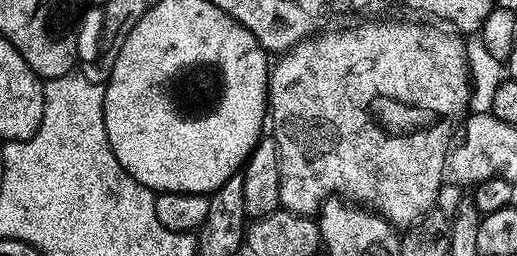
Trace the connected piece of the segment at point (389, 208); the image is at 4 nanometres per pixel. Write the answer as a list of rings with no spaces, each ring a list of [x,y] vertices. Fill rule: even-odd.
[[[367,22],[356,30],[343,30],[340,34],[312,36],[298,42],[282,55],[279,63],[269,70],[269,134],[274,138],[279,153],[279,171],[281,172],[281,196],[279,205],[282,209],[295,214],[314,215],[326,198],[342,196],[357,204],[366,204],[383,215],[392,226],[406,228],[436,205],[439,198],[439,185],[444,185],[444,163],[447,160],[448,147],[453,142],[451,129],[460,125],[468,109],[471,86],[468,79],[464,43],[439,30],[422,30],[419,26],[374,26]]]

